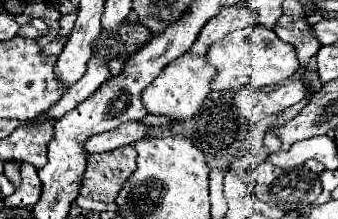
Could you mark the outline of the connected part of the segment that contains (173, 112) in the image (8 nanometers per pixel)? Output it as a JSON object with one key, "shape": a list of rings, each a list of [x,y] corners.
{"shape":[[[183,54],[171,64],[167,64],[167,68],[143,90],[143,106],[147,108],[149,114],[167,116],[173,122],[189,120],[199,112],[205,96],[211,92],[209,82],[213,76],[215,76],[215,68],[205,62],[205,56],[195,58],[195,56]]]}

